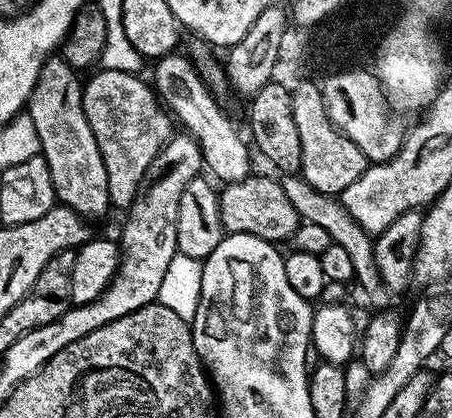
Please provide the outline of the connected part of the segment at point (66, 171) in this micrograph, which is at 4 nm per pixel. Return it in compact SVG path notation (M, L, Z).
M54 53L38 73L38 81L28 98L26 113L30 121L34 121L34 129L38 129L40 154L48 162L50 181L57 200L85 219L95 221L99 215L110 211L112 198L108 192L106 165L102 161L94 129L90 129L90 121L86 121L83 96L81 76L65 59Z

